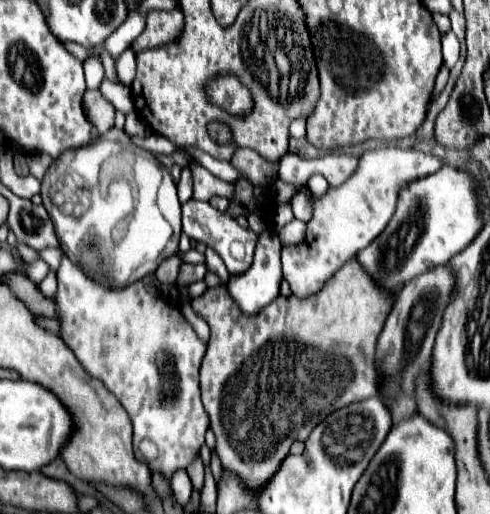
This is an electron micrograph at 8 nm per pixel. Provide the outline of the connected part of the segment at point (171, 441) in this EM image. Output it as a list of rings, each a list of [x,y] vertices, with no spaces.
[[[63,255],[61,267],[57,269],[57,281],[59,289],[55,301],[63,325],[61,337],[67,347],[79,357],[87,373],[101,379],[127,411],[135,431],[135,451],[139,451],[139,443],[143,439],[149,439],[157,445],[161,457],[161,465],[149,465],[151,471],[161,471],[171,477],[173,471],[185,469],[199,453],[205,441],[205,431],[209,427],[209,415],[203,409],[199,393],[199,367],[205,355],[205,345],[193,331],[191,323],[175,305],[167,305],[165,301],[151,295],[143,287],[143,281],[135,281],[121,289],[105,287],[103,283],[97,283],[89,273],[85,273],[83,267],[79,267],[67,255]]]

